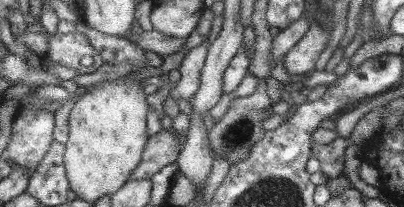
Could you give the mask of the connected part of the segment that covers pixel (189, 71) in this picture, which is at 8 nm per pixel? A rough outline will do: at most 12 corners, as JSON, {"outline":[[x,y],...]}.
{"outline":[[209,43],[189,49],[178,66],[179,81],[168,90],[176,100],[189,100],[199,86],[199,70]]}

